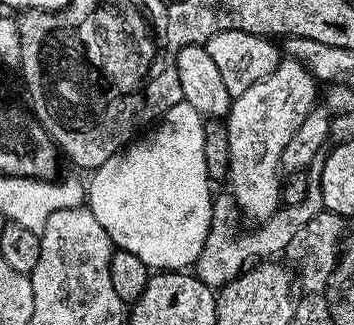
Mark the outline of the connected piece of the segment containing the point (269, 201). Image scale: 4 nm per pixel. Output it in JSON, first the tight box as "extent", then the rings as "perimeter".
{"extent":[225,57,317,220],"perimeter":[[[284,57],[280,61],[279,67],[273,72],[269,72],[269,76],[265,76],[265,80],[257,80],[257,84],[253,84],[253,88],[241,92],[241,96],[232,98],[231,110],[225,119],[229,136],[227,182],[231,195],[236,198],[236,204],[246,217],[248,214],[249,217],[255,218],[254,220],[267,219],[280,208],[281,171],[279,161],[281,152],[285,152],[285,144],[289,144],[293,132],[297,132],[297,128],[301,128],[305,116],[309,116],[309,112],[316,109],[315,86],[317,87],[317,79],[301,63]]]}

